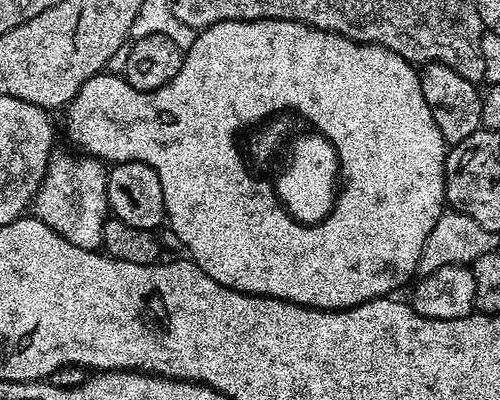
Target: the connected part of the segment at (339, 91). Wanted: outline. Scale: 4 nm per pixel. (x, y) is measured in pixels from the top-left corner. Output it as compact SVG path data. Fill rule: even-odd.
M254 19L221 21L212 27L202 28L196 34L193 45L186 48L177 77L173 77L171 83L161 85L161 89L156 91L138 91L127 83L122 74L107 74L100 73L85 81L85 85L81 85L81 89L67 104L65 114L67 135L72 143L70 146L82 154L103 160L107 165L141 161L153 168L157 177L161 177L161 193L165 193L166 222L175 230L177 237L181 237L182 250L213 281L231 288L235 293L268 295L271 299L284 299L302 307L314 307L316 311L348 311L350 307L359 308L362 303L398 292L395 290L405 286L411 274L414 276L418 272L425 241L429 233L433 233L433 225L437 225L445 210L445 165L449 147L441 137L441 129L437 129L437 121L433 121L433 113L429 113L429 105L425 105L425 93L421 93L416 64L375 43L354 43L344 35L322 31L297 21ZM291 103L295 103L295 107L303 107L303 111L307 111L307 115L315 119L315 125L320 127L324 137L329 139L335 155L343 155L343 167L347 167L347 195L343 195L343 203L339 203L339 211L335 211L335 219L331 219L331 223L308 225L288 216L285 209L267 199L263 183L255 183L249 171L243 171L243 167L239 167L239 155L235 155L235 150L239 147L231 147L231 135L241 135L247 129L247 119L255 119L255 115L260 115L263 119L263 111L275 111L275 107L291 107Z

